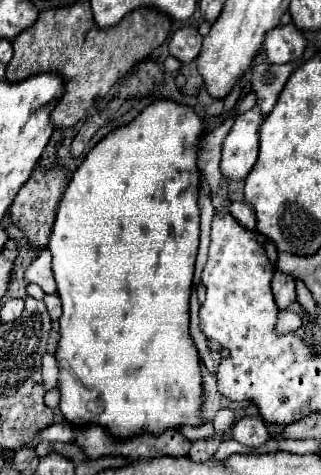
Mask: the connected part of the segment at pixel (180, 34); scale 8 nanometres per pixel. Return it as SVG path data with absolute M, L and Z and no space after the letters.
M188 25L188 27L180 27L172 33L172 39L168 43L168 49L170 49L170 55L176 57L178 61L182 63L188 63L188 61L194 61L200 53L200 47L202 47L202 35L198 33L196 27Z

